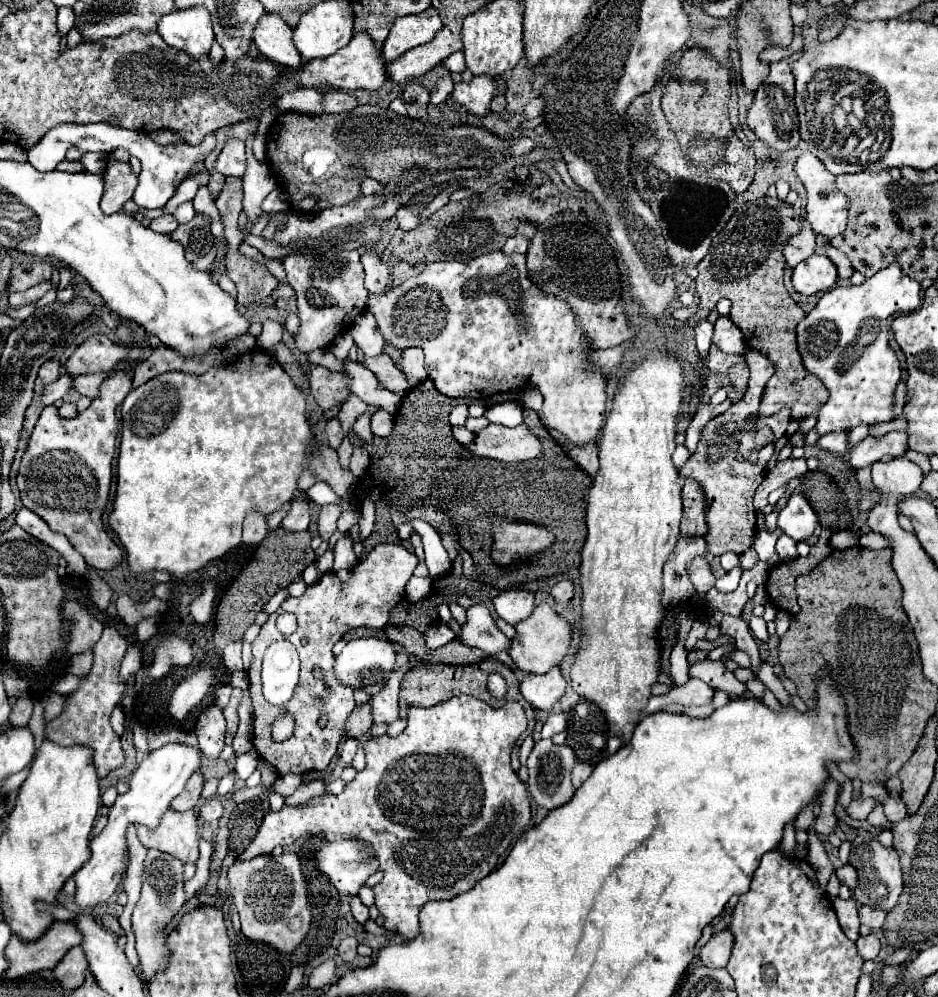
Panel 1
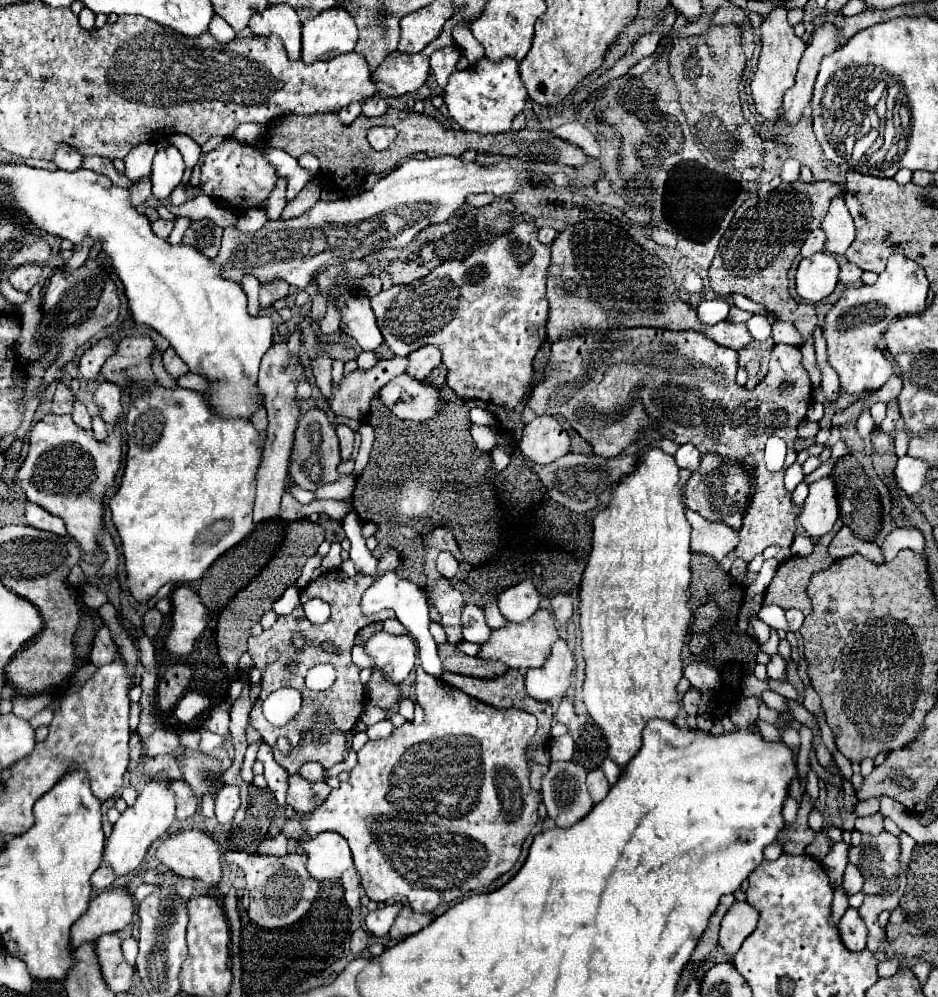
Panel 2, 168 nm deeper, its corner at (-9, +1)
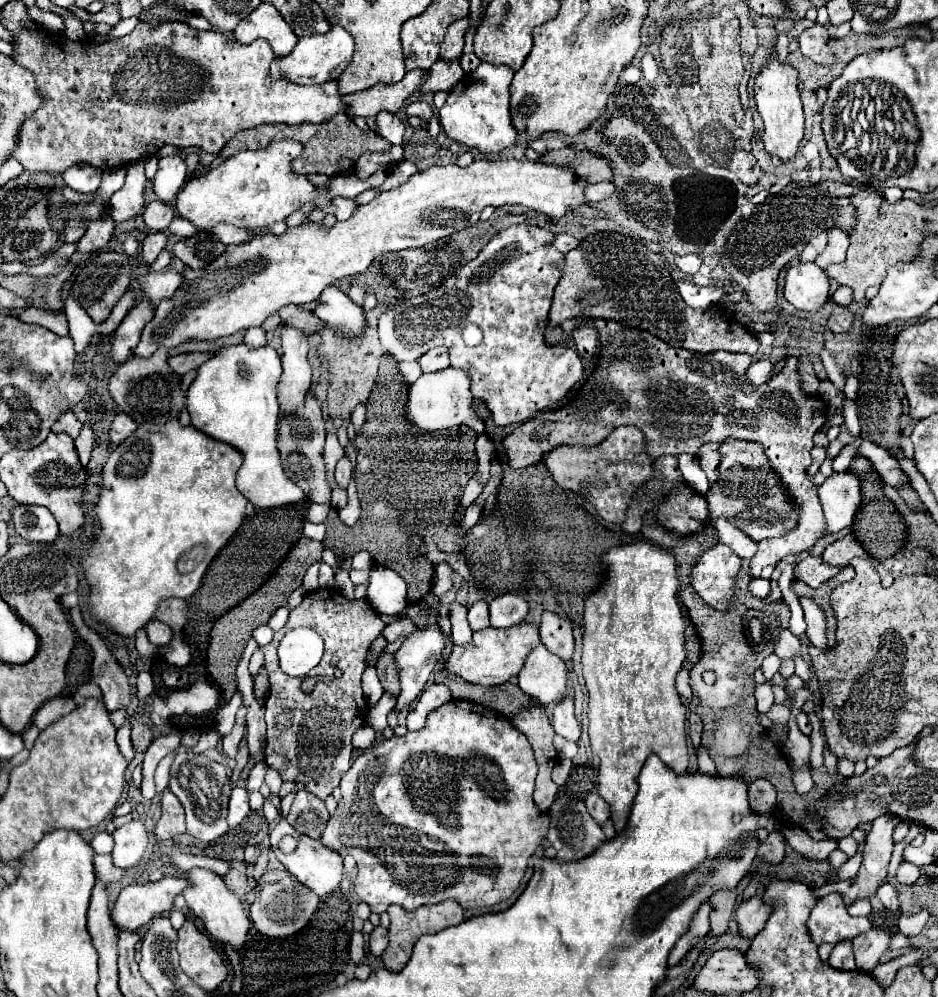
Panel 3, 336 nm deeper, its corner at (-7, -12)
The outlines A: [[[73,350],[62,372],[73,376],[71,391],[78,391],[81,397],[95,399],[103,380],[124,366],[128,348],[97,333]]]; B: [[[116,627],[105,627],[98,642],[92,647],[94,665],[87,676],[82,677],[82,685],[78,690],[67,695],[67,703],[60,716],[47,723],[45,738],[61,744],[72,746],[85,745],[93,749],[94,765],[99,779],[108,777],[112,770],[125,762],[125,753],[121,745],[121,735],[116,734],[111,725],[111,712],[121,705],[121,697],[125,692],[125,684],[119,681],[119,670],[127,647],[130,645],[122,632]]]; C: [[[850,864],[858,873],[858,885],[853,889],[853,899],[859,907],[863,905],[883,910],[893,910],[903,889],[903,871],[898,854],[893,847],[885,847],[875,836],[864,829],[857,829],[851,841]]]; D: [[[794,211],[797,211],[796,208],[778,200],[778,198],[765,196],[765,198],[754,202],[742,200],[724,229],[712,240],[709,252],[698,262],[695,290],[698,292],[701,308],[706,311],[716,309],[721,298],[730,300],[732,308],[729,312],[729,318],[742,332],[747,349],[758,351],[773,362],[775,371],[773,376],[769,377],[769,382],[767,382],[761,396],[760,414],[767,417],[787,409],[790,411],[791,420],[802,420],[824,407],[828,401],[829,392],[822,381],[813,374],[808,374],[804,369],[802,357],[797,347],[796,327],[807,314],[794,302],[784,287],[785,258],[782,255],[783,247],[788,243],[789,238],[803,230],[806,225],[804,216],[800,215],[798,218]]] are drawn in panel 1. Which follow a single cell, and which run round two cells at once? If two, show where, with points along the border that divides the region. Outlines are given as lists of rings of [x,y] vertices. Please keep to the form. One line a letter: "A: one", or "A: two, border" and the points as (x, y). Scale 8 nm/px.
A: two, border (111, 372), (109, 370), (85, 373), (73, 377)
B: one
C: one
D: one

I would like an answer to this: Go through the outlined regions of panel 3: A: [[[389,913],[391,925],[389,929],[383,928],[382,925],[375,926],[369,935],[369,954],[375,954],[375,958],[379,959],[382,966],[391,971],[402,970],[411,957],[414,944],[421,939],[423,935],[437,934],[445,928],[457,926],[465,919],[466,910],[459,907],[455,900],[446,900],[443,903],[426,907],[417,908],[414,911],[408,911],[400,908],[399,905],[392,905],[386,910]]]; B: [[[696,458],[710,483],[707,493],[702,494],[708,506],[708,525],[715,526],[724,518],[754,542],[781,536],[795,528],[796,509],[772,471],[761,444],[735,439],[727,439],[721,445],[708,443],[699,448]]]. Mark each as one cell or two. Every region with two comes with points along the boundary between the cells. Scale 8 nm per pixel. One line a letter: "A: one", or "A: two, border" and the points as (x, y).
A: two, border (388, 929), (386, 948), (379, 958)
B: two, border (720, 445), (717, 450), (717, 474), (710, 484)

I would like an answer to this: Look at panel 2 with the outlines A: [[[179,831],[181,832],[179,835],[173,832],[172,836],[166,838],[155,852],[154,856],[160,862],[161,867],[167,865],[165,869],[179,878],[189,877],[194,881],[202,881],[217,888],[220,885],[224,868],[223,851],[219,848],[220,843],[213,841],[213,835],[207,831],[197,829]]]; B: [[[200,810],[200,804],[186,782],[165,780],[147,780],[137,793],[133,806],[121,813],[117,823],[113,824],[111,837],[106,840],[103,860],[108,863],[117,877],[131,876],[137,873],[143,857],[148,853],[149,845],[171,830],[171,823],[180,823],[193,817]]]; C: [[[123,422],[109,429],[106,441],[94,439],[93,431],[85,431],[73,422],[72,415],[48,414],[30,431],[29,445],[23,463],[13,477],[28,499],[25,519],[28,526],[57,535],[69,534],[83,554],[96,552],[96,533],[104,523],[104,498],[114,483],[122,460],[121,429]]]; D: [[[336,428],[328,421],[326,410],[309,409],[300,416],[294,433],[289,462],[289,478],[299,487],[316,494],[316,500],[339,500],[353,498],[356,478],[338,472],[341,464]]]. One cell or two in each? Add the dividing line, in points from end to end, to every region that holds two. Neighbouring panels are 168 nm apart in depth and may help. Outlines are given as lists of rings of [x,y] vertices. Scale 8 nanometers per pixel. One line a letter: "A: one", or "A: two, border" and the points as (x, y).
A: one
B: two, border (171, 783), (170, 787), (175, 795), (174, 816), (177, 822)
C: two, border (28, 500), (39, 504), (58, 516), (64, 522), (67, 533)
D: two, border (339, 475), (329, 483), (320, 484), (313, 491)

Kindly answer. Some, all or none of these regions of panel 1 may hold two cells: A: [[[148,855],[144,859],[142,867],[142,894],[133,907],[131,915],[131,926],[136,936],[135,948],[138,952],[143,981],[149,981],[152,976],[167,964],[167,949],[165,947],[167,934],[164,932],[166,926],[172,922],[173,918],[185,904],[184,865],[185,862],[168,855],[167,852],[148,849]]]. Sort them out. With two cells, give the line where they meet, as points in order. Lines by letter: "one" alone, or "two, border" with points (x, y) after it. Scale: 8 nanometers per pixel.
A: one

